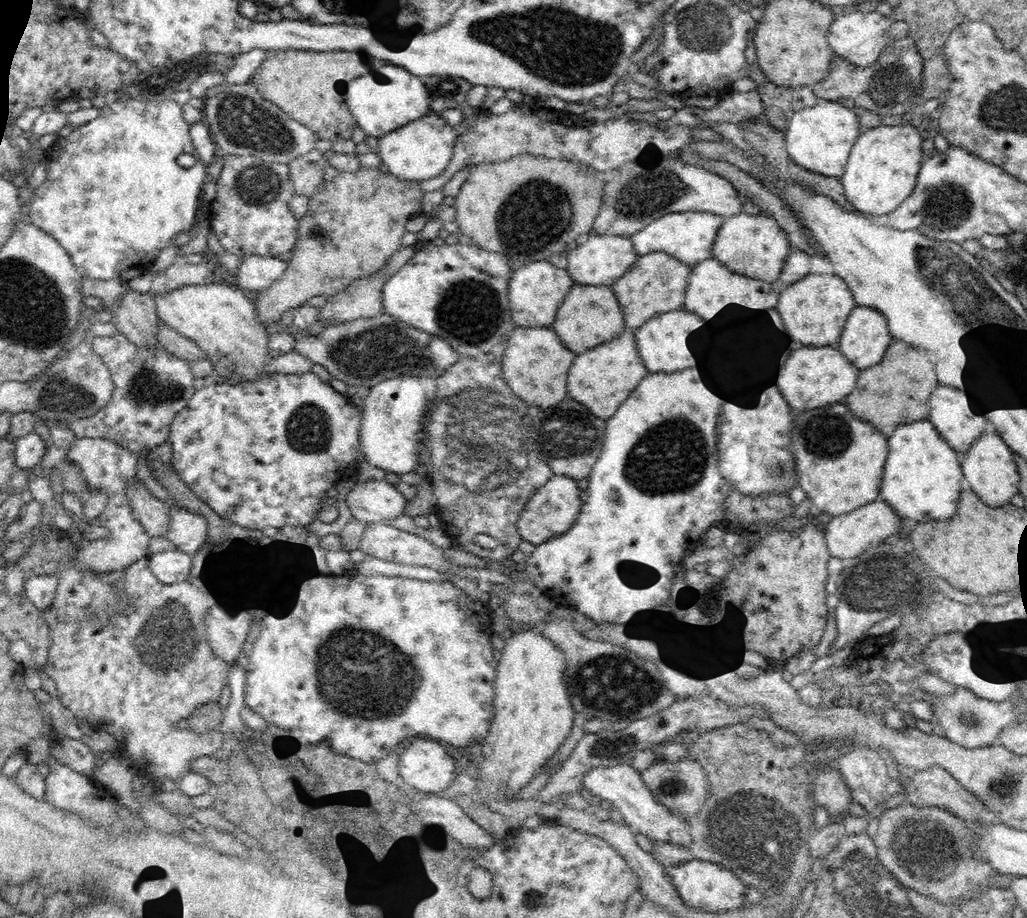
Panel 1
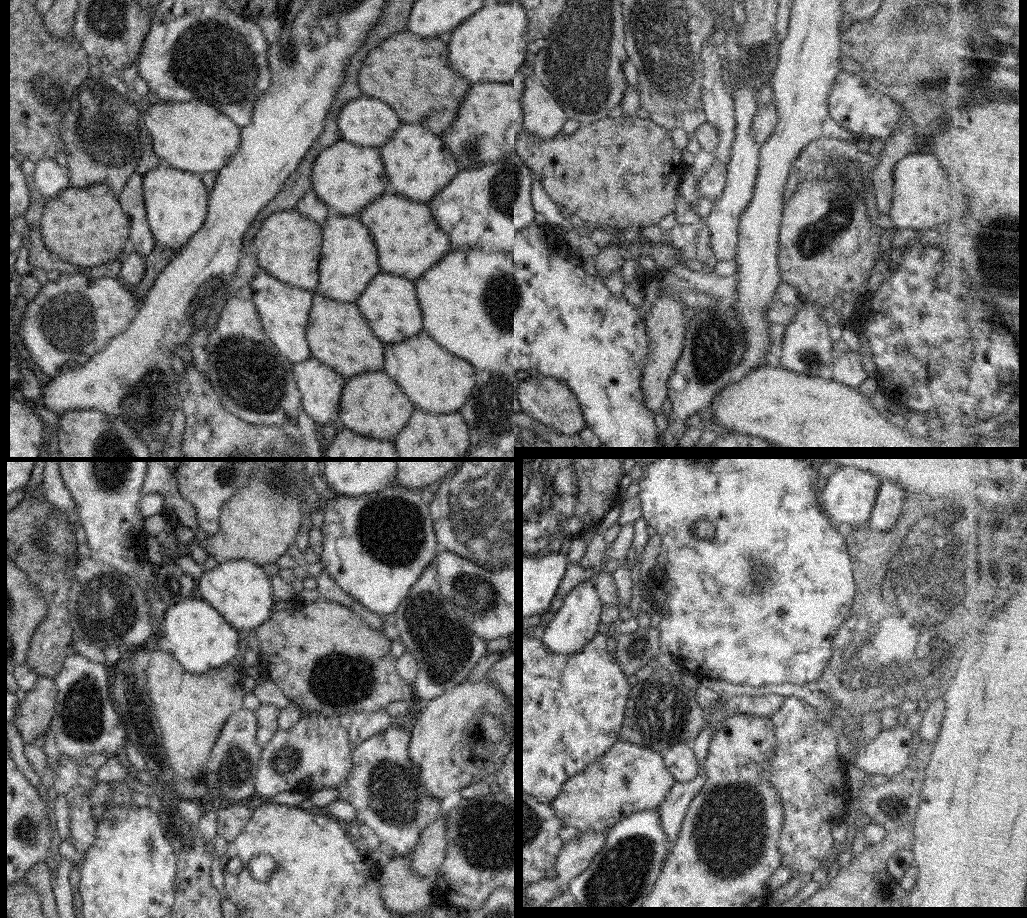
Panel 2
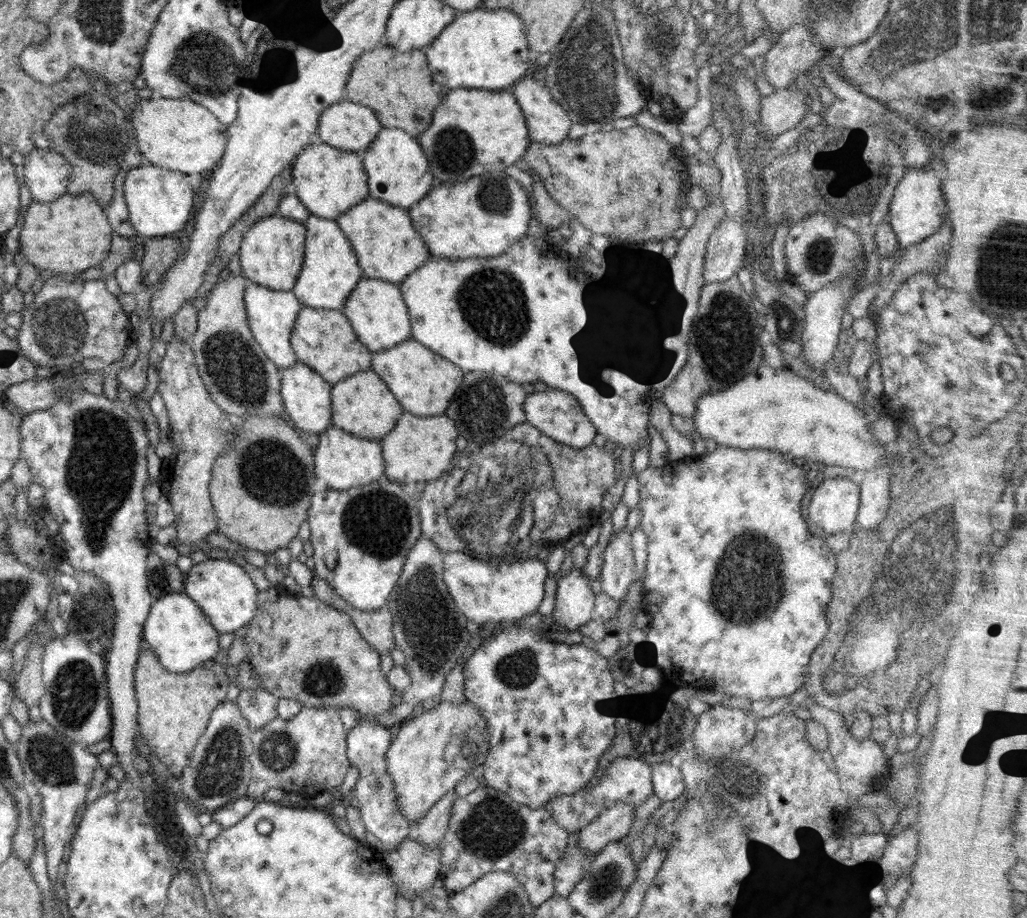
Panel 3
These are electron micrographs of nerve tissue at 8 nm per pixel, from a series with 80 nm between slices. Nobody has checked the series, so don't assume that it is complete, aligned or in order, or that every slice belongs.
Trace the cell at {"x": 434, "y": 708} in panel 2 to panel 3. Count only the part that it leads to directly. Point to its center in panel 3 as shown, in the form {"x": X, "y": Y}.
{"x": 417, "y": 763}

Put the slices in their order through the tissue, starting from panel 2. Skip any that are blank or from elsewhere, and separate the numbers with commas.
2, 3, 1

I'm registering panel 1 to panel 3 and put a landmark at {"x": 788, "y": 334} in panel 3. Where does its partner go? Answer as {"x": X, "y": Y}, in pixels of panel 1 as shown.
{"x": 601, "y": 748}

